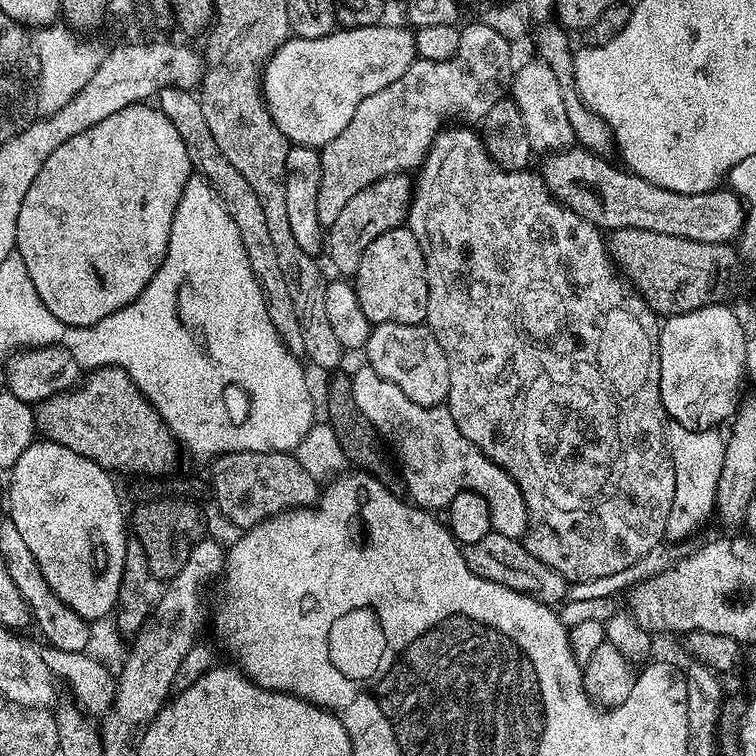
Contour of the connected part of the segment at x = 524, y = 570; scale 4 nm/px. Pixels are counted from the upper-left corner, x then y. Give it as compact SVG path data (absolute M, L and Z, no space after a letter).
M491 532L479 542L463 545L466 566L478 574L478 578L486 578L490 582L498 582L512 590L518 590L530 598L549 606L564 604L568 595L569 581L564 579L558 570L550 570L546 562L538 562L530 550L526 550L523 542L514 538L506 538L506 534Z

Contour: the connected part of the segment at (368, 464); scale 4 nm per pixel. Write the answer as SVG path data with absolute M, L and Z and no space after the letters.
M338 370L331 376L333 377L326 392L328 396L326 410L329 414L329 416L326 416L326 420L334 430L336 438L338 438L347 463L356 467L359 471L368 472L378 478L392 494L403 499L407 495L404 477L399 474L391 459L386 460L387 451L379 432L358 409L358 404L354 401L351 375L347 371L344 373L344 370Z

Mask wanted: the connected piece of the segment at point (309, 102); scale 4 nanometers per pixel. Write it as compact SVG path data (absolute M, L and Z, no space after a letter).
M381 22L374 26L361 28L340 28L322 38L289 38L278 49L262 73L262 91L264 101L268 104L268 112L272 120L282 130L284 137L293 145L301 144L317 150L330 143L342 130L346 130L350 118L354 118L354 110L370 98L370 94L378 94L382 86L390 86L397 78L402 78L406 70L418 59L416 55L416 37L408 26L399 28L396 24Z

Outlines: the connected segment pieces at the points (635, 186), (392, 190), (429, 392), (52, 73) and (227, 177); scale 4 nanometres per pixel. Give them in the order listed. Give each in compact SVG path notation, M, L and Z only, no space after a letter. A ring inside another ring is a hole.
M583 146L563 148L560 152L553 152L543 157L544 168L542 175L544 184L552 191L560 203L582 218L586 218L601 230L615 230L617 228L637 228L638 230L654 230L658 234L684 236L694 242L707 244L726 244L735 241L744 228L744 203L731 190L713 190L702 194L678 194L674 190L666 190L662 186L654 186L646 178L633 176L623 167L614 165L603 155L597 154Z
M411 175L387 176L366 186L366 190L358 190L358 194L354 194L354 198L342 206L338 218L334 218L334 222L326 228L326 253L341 277L355 277L358 262L362 262L362 254L366 254L366 246L370 246L378 234L386 234L386 230L399 228L407 221L413 187Z
M427 323L422 324L377 324L368 333L368 340L362 349L368 355L367 367L376 371L386 382L394 382L410 402L418 402L418 406L435 408L443 405L450 390L450 362L446 362L446 350L438 342L438 338Z
M63 23L44 26L35 33L34 43L40 56L40 89L38 90L38 112L41 117L52 116L84 86L94 78L102 59L101 49L96 49L88 40L75 36ZM61 24L61 25L60 25ZM40 32L40 33L39 33Z
M162 88L158 93L158 106L162 114L166 114L170 122L174 122L178 134L182 134L182 142L186 142L186 150L192 159L193 169L215 188L230 218L234 218L234 226L238 226L238 234L242 234L242 246L246 246L246 258L250 258L250 266L266 298L266 306L270 320L274 322L274 330L278 330L284 345L297 358L303 357L302 325L298 322L298 314L294 314L294 298L290 298L290 286L286 286L282 266L278 263L278 254L274 251L274 241L270 238L266 213L262 211L262 206L258 203L258 194L254 194L250 182L246 182L246 178L242 178L242 174L238 174L238 170L230 166L222 150L218 150L218 142L214 142L214 134L210 134L206 114L202 114L200 101L191 91L183 88Z

